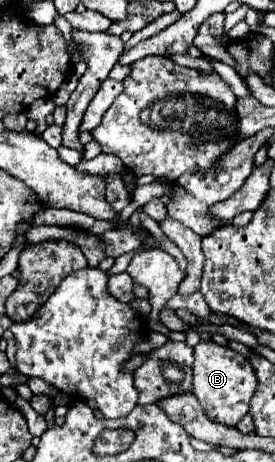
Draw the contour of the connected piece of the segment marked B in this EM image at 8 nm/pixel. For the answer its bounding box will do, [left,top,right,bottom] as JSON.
[193,340,257,426]

